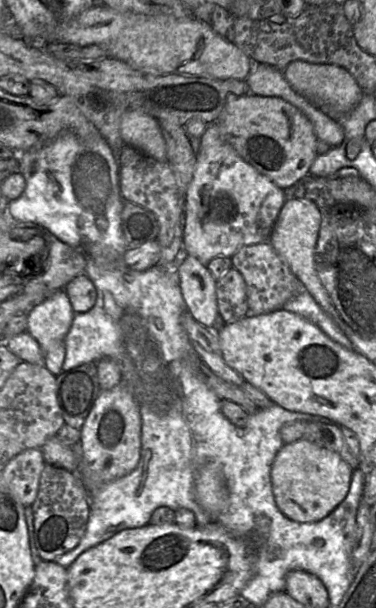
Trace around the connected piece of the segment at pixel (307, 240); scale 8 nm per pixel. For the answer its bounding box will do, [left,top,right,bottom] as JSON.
[269,199,342,329]

